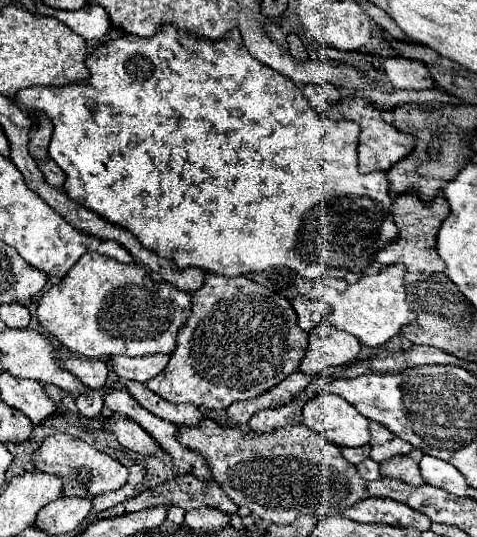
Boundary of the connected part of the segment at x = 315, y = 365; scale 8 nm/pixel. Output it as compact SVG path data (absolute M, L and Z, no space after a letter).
M321 323L309 333L309 347L299 369L307 371L307 375L317 375L327 367L353 363L359 353L361 343L355 335Z

